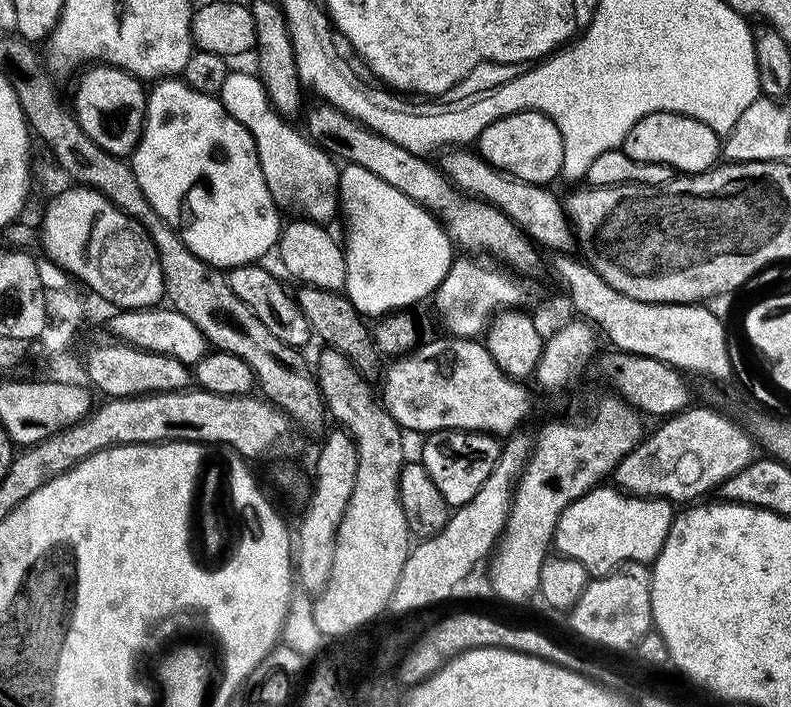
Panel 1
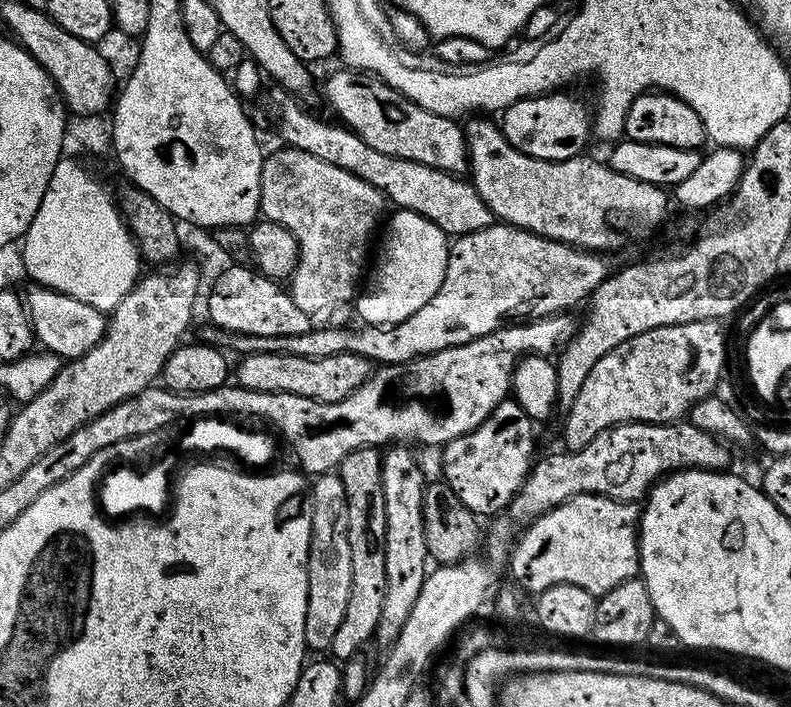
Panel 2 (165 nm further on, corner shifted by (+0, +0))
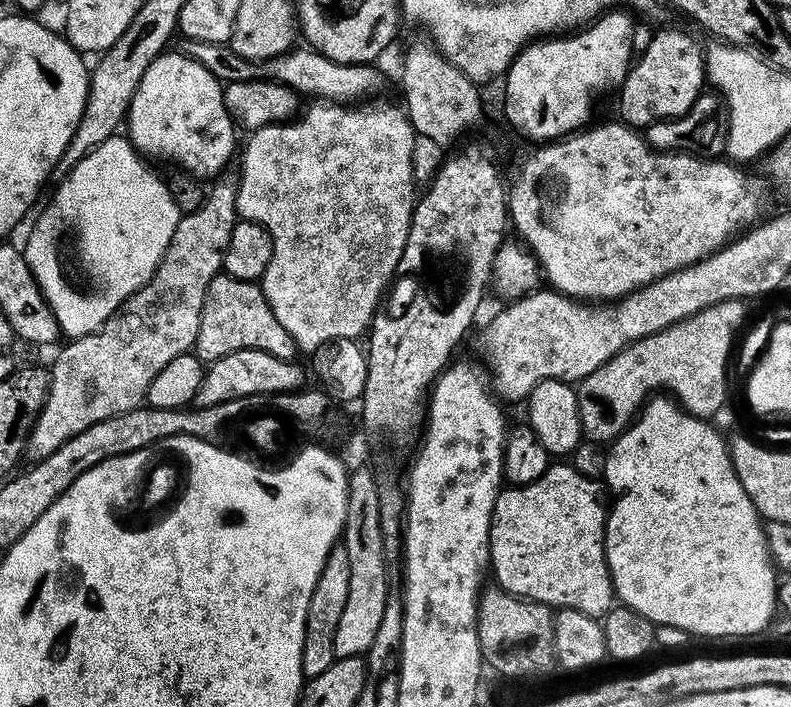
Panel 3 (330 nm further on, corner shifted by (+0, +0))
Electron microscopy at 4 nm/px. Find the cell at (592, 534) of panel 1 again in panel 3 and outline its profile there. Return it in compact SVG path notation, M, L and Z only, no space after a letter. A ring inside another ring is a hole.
M556 462L533 484L508 486L501 491L494 506L488 535L490 572L496 575L495 583L499 587L512 596L547 604L553 610L573 608L597 618L608 615L609 608L614 604L612 579L604 549L609 509L600 493L601 481L596 480L583 476L578 469L571 468L568 462Z

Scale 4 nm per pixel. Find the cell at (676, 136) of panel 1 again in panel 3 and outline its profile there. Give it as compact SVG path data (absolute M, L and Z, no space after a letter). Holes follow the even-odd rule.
M668 28L645 46L644 53L641 56L639 53L638 59L629 67L623 84L619 85L619 119L637 130L643 130L659 120L686 114L705 88L702 44L700 48L699 42L688 32Z

